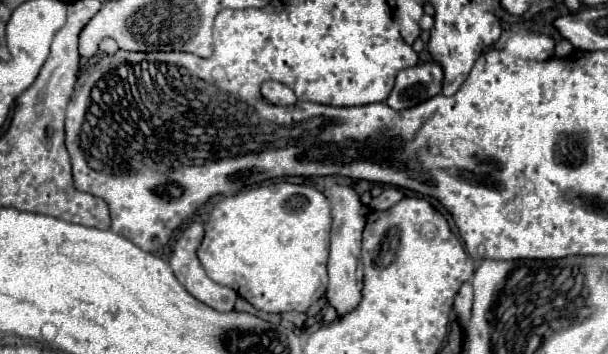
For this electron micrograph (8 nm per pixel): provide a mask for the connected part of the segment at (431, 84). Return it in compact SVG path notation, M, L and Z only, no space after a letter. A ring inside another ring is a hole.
M421 63L397 73L395 87L387 99L393 109L415 107L441 93L443 69L439 63Z

